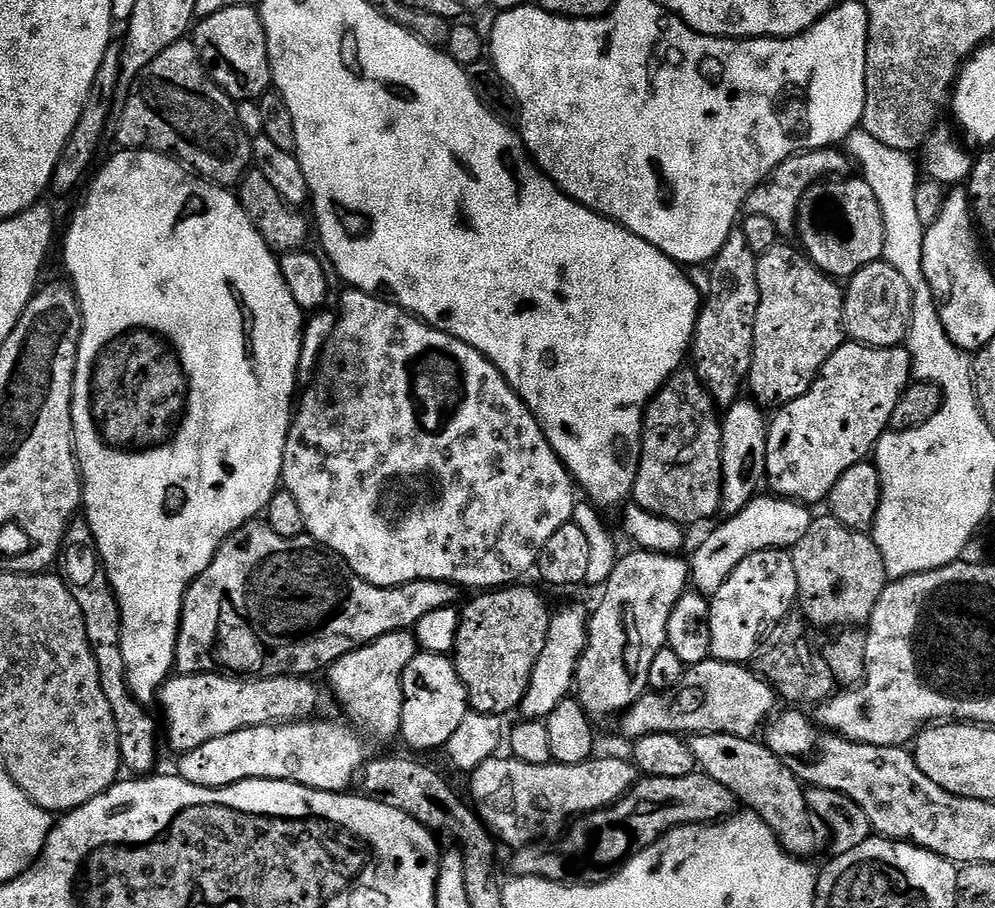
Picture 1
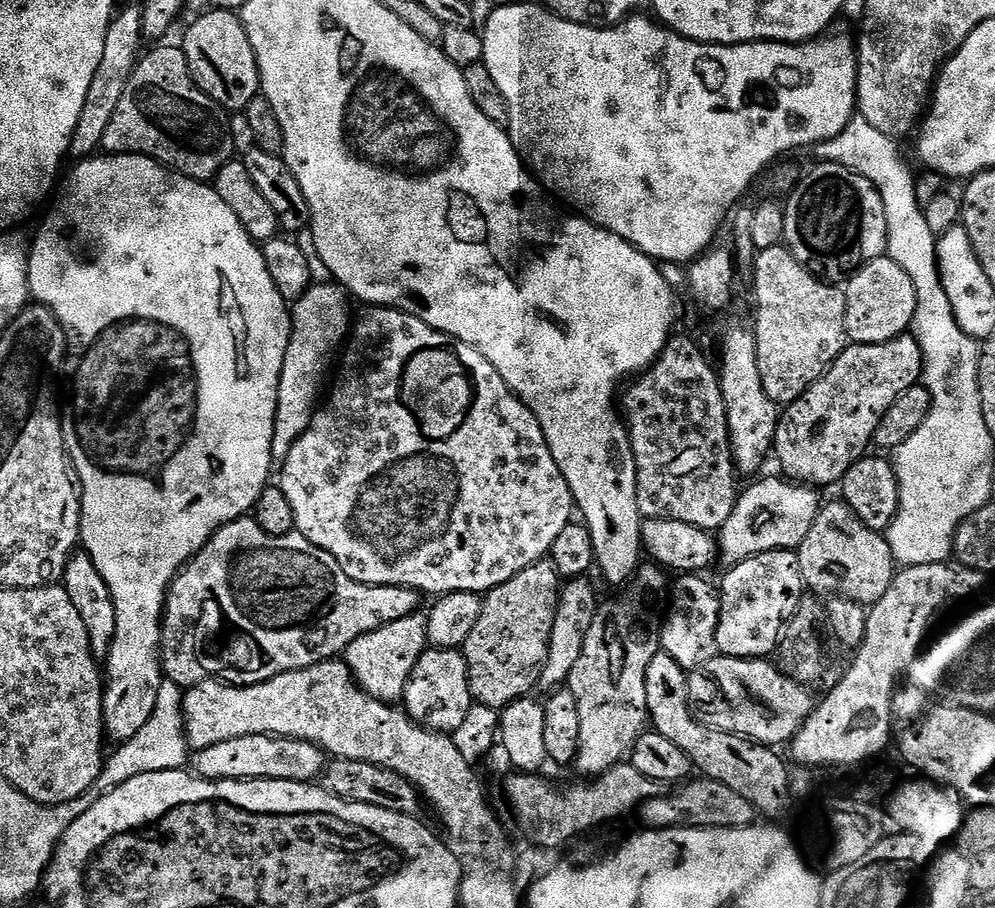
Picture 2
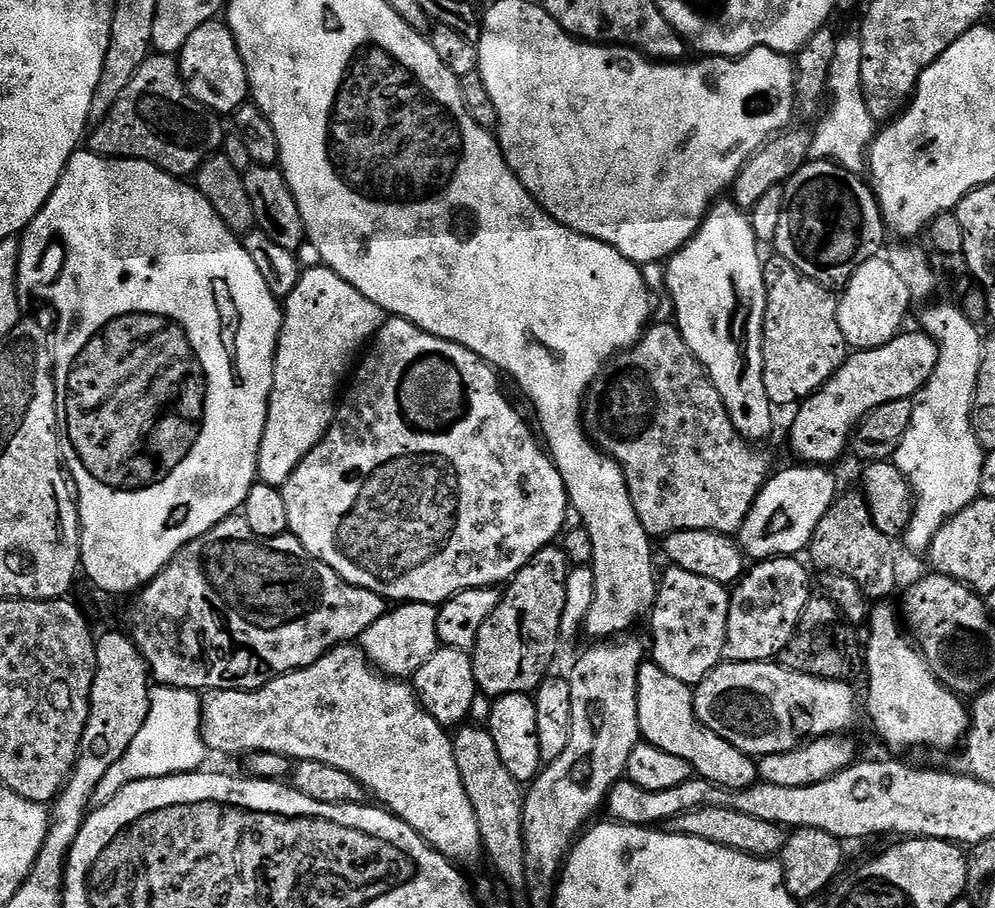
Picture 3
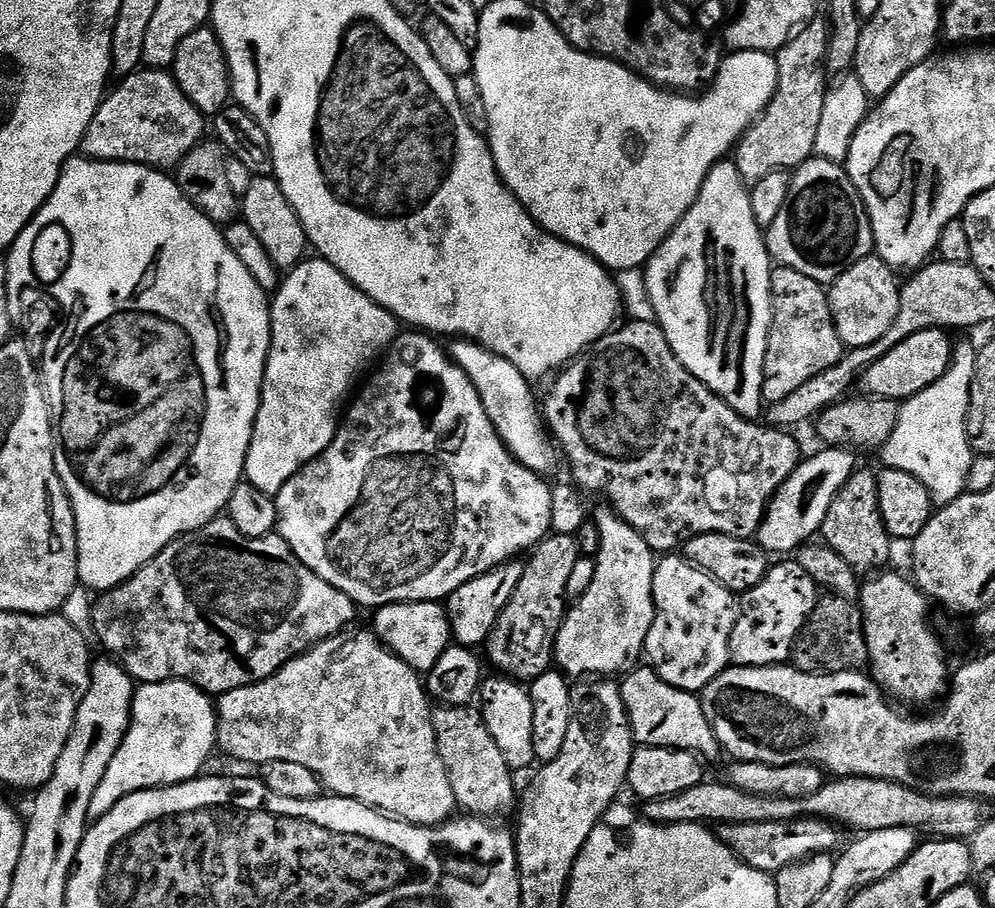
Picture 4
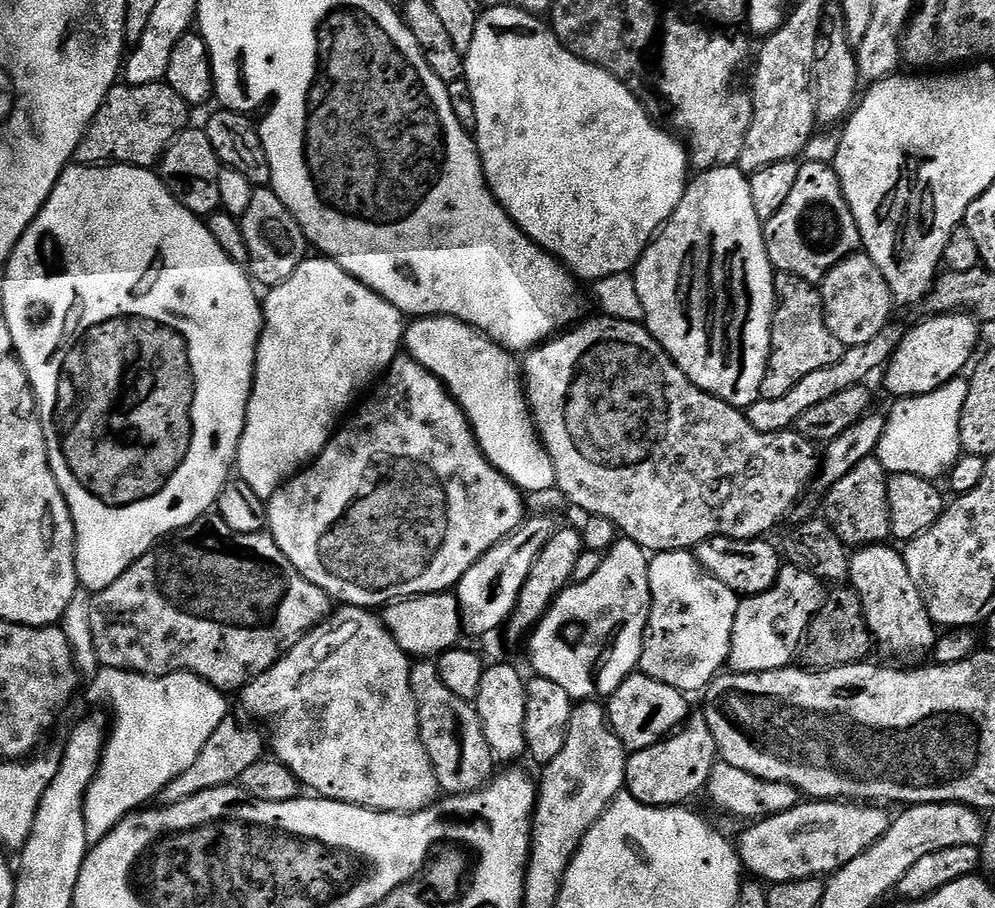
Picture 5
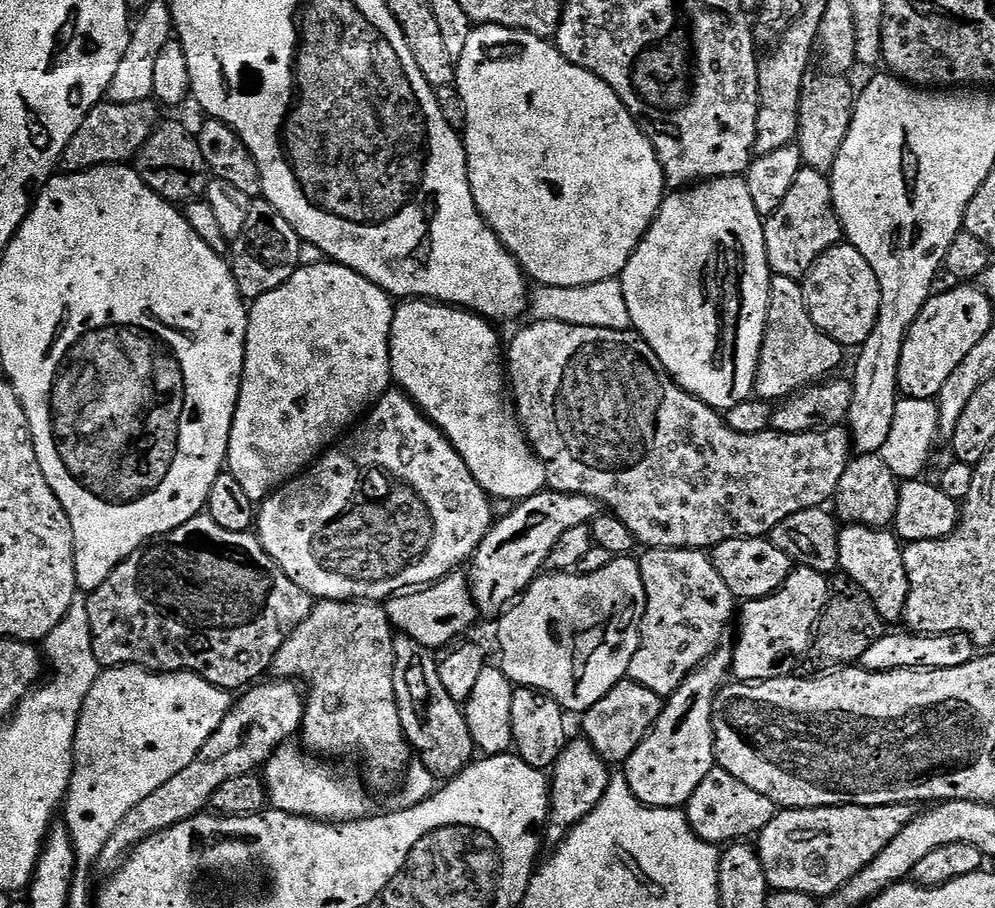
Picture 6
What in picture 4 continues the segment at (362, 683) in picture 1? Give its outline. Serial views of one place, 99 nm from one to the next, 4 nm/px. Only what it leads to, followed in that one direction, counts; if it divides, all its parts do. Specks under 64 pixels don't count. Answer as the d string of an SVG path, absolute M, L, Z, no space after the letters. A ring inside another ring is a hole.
M411 600L401 604L387 604L381 608L375 609L376 625L374 631L376 637L385 648L389 648L400 660L405 660L414 671L426 674L442 658L442 654L453 643L452 628L448 625L448 609L443 603L434 600Z

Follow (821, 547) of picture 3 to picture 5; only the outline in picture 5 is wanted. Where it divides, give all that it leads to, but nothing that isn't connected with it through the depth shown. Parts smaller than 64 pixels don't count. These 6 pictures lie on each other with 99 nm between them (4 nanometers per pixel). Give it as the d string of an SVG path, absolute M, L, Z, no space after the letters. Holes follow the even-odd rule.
M877 456L862 458L854 470L848 471L838 482L834 482L823 493L823 519L842 538L849 549L864 548L868 544L882 544L891 537L890 502L888 501L889 472L882 466Z

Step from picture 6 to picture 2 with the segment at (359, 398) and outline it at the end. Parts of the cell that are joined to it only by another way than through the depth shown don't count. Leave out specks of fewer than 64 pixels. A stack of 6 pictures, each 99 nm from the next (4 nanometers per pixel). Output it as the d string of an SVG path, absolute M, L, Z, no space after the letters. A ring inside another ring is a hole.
M335 282L327 283L313 283L290 308L292 333L290 346L286 346L286 362L282 366L282 378L278 386L278 414L272 439L272 458L276 462L283 462L286 454L290 454L290 446L294 446L294 442L298 442L298 438L302 438L302 434L310 426L312 414L321 399L323 372L327 370L336 347L338 352L347 341L354 323L353 301L349 293Z

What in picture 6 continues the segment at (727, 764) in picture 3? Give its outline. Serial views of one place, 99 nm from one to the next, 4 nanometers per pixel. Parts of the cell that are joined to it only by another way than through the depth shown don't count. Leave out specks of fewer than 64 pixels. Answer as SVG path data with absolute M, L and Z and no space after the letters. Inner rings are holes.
M627 678L619 680L610 690L610 694L606 694L606 698L594 702L594 706L590 706L587 712L583 713L583 739L591 742L605 764L623 765L624 761L630 758L630 754L638 750L654 722L658 722L664 705L665 701L658 694L654 694L654 690L646 690L646 686Z

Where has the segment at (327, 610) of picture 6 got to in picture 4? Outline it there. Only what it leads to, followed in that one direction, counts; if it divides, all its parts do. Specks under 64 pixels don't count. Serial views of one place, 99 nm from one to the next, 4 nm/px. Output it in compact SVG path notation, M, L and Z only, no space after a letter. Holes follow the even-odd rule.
M342 631L336 636L326 638L321 644L315 644L309 652L305 652L303 656L296 656L290 663L282 666L273 676L262 682L223 693L215 701L216 743L219 751L222 750L226 755L233 756L234 759L241 760L244 764L253 764L253 766L266 762L296 762L298 766L306 766L306 770L313 772L317 780L331 795L344 796L347 800L357 800L368 808L375 808L376 811L383 812L386 816L404 820L408 824L428 826L443 824L455 813L452 811L457 811L458 805L454 791L451 790L446 766L443 765L442 758L439 757L436 749L435 728L432 725L434 708L430 703L425 681L422 679L421 673L414 671L405 660L398 659L389 648L385 648L376 637L375 631L352 631Z

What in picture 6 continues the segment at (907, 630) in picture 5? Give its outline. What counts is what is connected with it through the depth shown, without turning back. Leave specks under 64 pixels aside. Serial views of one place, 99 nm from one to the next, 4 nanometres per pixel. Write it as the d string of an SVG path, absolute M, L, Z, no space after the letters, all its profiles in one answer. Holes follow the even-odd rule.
M861 524L841 527L838 538L839 571L849 576L874 602L878 614L885 622L903 621L908 601L908 575L904 565L904 548L895 531L867 528Z

